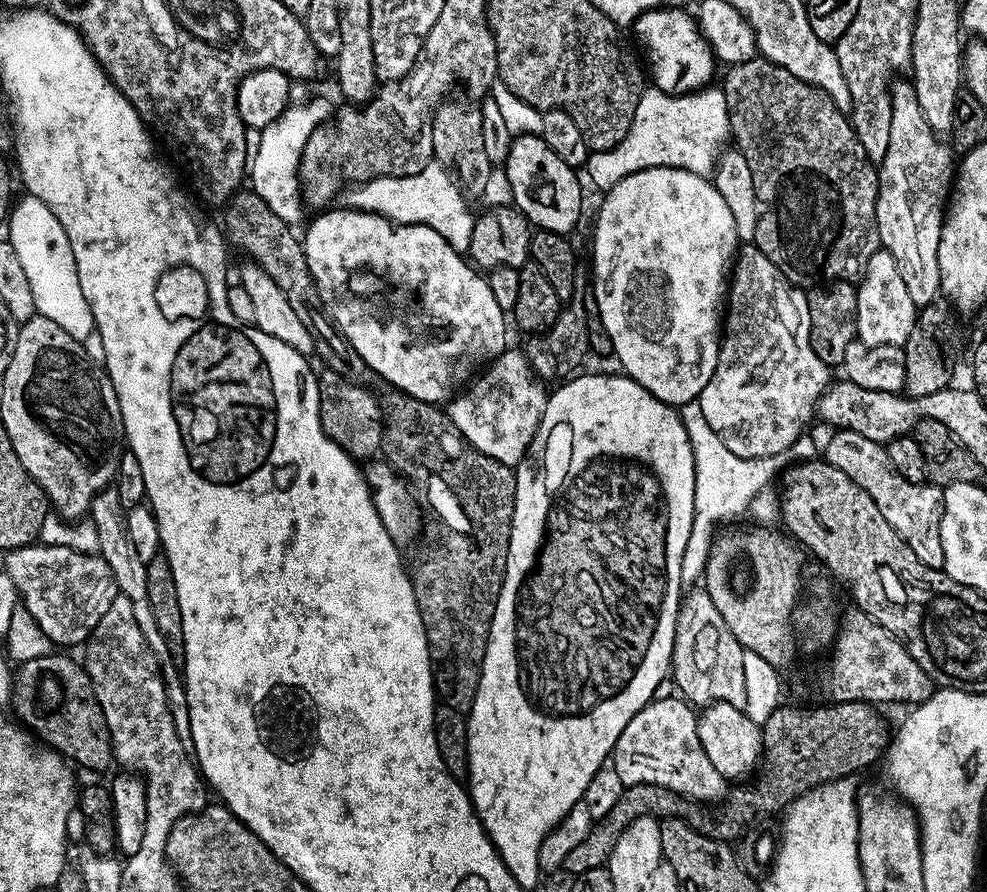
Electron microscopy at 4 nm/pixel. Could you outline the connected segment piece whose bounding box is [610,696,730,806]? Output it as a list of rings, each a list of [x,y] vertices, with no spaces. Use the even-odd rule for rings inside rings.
[[[672,696],[664,701],[653,700],[642,710],[638,710],[638,714],[630,718],[630,722],[626,722],[626,730],[622,730],[618,742],[612,748],[610,766],[626,786],[629,784],[666,786],[679,796],[686,796],[689,800],[704,806],[712,806],[708,804],[714,803],[715,800],[723,801],[730,791],[730,784],[722,774],[718,774],[718,770],[714,770],[710,758],[706,758],[706,750],[702,750],[702,742],[698,742],[697,719],[693,705],[683,698]]]

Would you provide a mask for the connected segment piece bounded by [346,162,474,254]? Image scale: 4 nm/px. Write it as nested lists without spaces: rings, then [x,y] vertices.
[[[437,162],[427,164],[418,174],[379,176],[349,188],[352,189],[348,192],[347,207],[362,212],[376,212],[394,224],[430,226],[430,230],[438,230],[438,234],[442,234],[442,238],[446,238],[446,242],[450,242],[456,252],[467,253],[474,212],[468,209],[469,201],[451,180],[450,174]]]

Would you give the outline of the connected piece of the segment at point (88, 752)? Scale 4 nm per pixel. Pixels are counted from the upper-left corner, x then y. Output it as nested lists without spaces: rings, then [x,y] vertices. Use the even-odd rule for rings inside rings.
[[[29,655],[28,661],[15,669],[11,709],[13,707],[16,710],[15,719],[22,720],[37,732],[48,743],[45,745],[49,749],[59,752],[73,765],[81,764],[81,769],[103,774],[114,764],[106,714],[102,714],[102,706],[98,706],[94,686],[83,663],[79,659],[71,660],[68,656],[56,655]]]

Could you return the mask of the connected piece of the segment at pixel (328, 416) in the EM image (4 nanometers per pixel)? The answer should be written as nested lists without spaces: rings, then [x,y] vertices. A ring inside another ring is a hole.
[[[321,371],[318,379],[322,430],[353,460],[371,461],[384,442],[384,410],[378,396],[371,392],[371,387],[342,378],[336,372]]]

